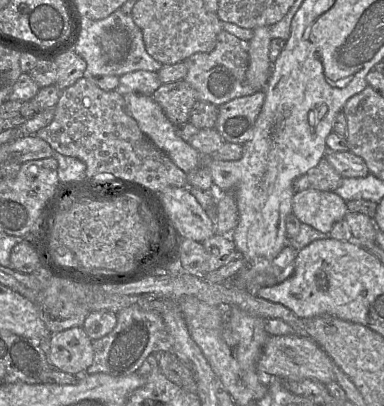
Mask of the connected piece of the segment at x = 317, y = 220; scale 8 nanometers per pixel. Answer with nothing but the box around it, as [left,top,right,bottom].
[292,189,347,234]

